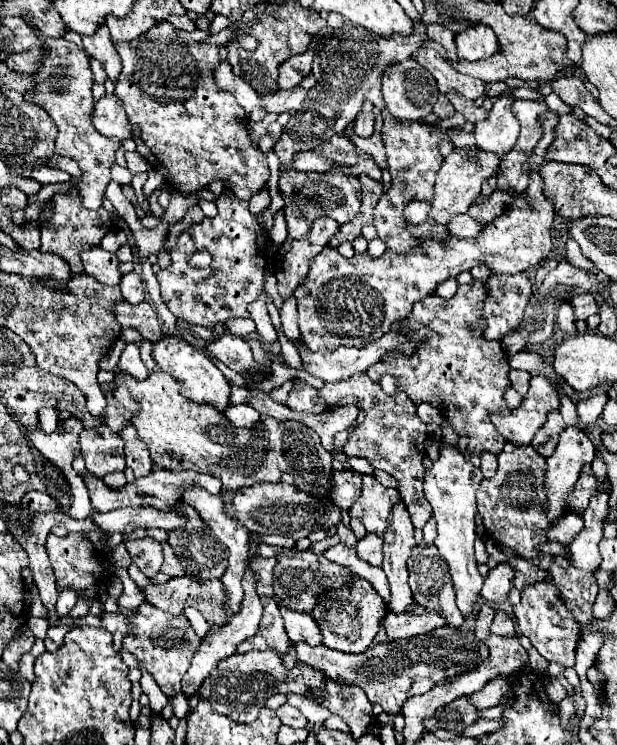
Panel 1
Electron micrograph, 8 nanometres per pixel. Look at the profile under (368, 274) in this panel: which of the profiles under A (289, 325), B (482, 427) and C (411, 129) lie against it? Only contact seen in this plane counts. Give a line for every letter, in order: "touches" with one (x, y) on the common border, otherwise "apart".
A: touches (298, 315)
B: touches (415, 302)
C: touches (404, 253)

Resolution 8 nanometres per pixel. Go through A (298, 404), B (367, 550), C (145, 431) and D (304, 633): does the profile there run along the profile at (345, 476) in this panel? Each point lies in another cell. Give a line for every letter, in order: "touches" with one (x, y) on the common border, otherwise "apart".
A: apart
B: apart
C: touches (332, 484)
D: apart

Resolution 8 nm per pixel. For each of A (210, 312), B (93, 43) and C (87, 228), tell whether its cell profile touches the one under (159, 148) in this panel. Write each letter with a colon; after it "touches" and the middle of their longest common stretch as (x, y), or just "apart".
A: touches (239, 198)
B: touches (120, 60)
C: apart

